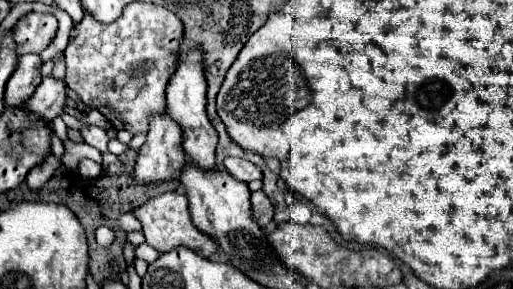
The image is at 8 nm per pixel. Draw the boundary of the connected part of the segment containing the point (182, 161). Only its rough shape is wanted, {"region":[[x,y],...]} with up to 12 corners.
{"region":[[166,113],[150,119],[132,171],[134,185],[178,179],[182,129]]}

